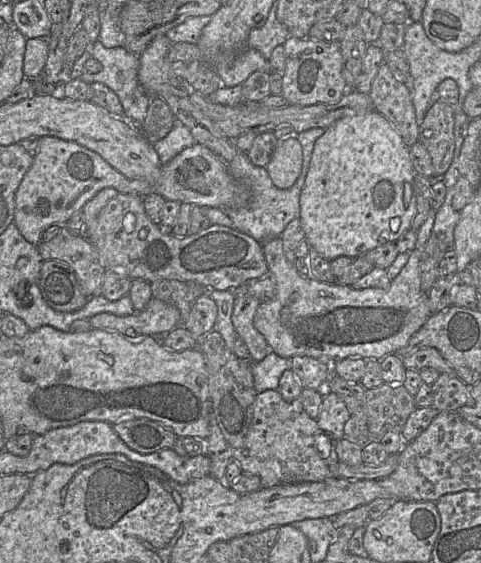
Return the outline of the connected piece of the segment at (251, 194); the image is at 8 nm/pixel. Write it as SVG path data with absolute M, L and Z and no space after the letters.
M312 128L296 134L303 152L302 170L296 182L288 189L277 188L272 183L265 167L255 166L246 152L237 152L227 164L227 168L229 174L247 190L248 199L245 206L224 208L233 222L234 229L251 236L263 246L267 241L280 237L286 226L293 219L299 218L300 194L309 168L313 147L324 131L323 128Z

